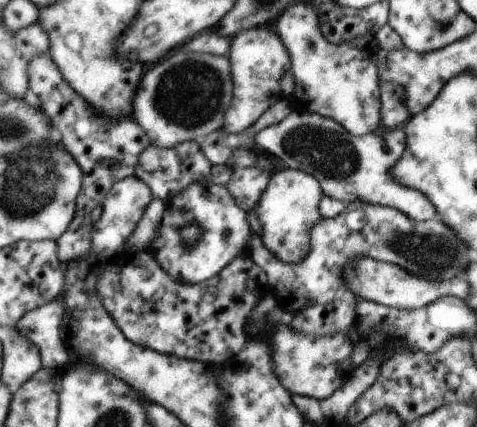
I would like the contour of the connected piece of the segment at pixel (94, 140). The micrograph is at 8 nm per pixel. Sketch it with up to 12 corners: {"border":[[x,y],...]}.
{"border":[[36,56],[29,88],[84,170],[63,267],[90,253],[89,213],[134,174],[150,145],[131,118],[109,122]]}

